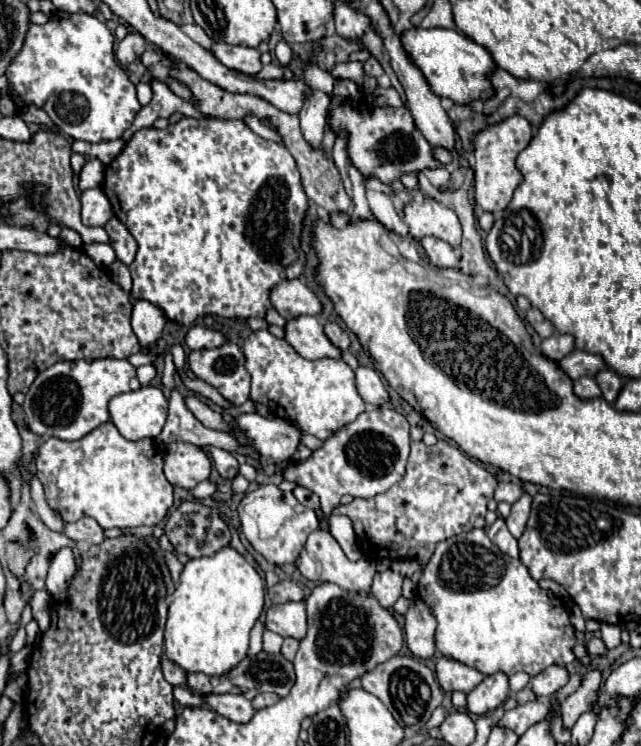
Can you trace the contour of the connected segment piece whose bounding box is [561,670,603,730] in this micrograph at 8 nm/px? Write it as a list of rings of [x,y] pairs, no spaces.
[[[591,670],[581,688],[577,692],[573,692],[563,704],[561,704],[561,716],[563,716],[563,726],[565,730],[571,730],[571,726],[575,724],[575,720],[593,706],[595,698],[597,698],[597,688],[601,686],[602,675],[599,674],[599,670]]]

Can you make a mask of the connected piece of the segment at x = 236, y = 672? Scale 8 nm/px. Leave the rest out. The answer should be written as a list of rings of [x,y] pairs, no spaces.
[[[261,650],[257,654],[257,658],[251,658],[251,662],[249,662],[249,656],[247,656],[245,660],[241,660],[237,664],[237,668],[233,668],[233,672],[227,672],[225,676],[205,676],[203,672],[193,672],[193,674],[189,674],[189,682],[187,684],[189,684],[189,690],[193,694],[211,694],[211,692],[225,694],[225,692],[229,692],[229,694],[243,694],[245,698],[251,700],[255,694],[259,694],[263,690],[265,692],[275,692],[279,696],[285,696],[289,692],[289,688],[293,686],[295,678],[293,680],[285,678],[281,682],[281,674],[295,674],[293,672],[293,664],[289,660],[285,660],[285,656],[279,654],[279,652],[277,654],[269,654],[269,652]]]

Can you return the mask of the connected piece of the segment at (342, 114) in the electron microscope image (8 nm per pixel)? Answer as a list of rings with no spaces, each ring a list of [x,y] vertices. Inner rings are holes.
[[[343,102],[329,110],[329,128],[335,134],[345,132],[349,136],[349,160],[363,178],[373,176],[383,184],[391,184],[401,180],[403,174],[419,174],[425,168],[439,166],[439,162],[433,158],[431,144],[425,140],[425,136],[421,136],[407,106],[373,106],[371,110],[359,110],[351,102]]]

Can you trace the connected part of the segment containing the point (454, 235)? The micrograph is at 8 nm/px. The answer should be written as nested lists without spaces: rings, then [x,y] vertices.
[[[429,196],[421,204],[409,202],[403,220],[409,224],[415,238],[435,236],[453,248],[459,248],[461,244],[461,224],[457,214]]]

